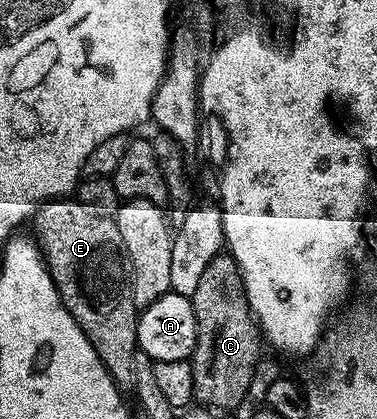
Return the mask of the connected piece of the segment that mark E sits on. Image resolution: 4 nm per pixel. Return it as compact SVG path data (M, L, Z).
M75 198L51 200L37 208L32 223L63 305L82 327L95 352L122 394L135 391L139 311L133 302L132 263L121 230L113 217L94 214Z

